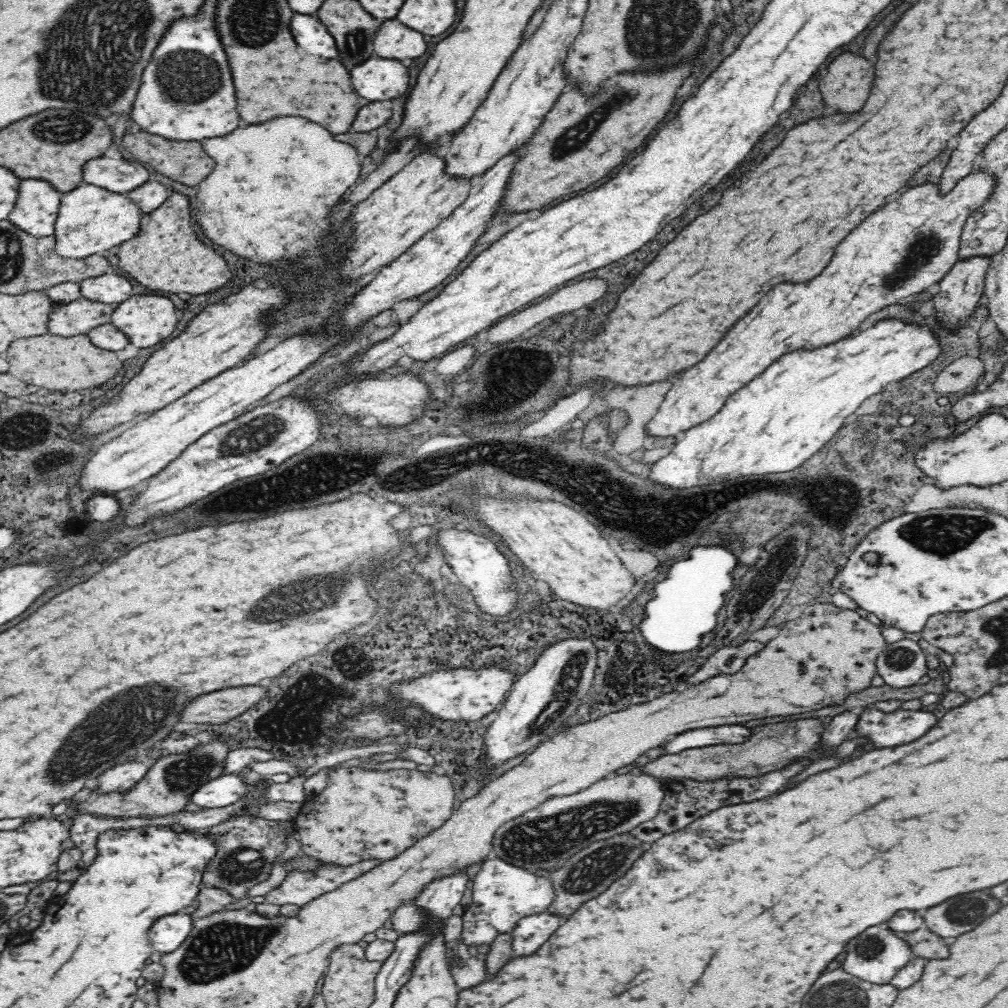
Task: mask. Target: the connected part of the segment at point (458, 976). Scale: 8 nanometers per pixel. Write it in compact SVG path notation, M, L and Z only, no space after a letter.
M455 951L454 955L447 958L447 963L458 988L470 988L488 978L486 961L483 956L470 955L468 958L461 958L456 953Z

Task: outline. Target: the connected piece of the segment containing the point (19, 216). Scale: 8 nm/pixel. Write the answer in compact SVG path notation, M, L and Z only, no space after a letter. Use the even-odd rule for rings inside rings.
M24 180L10 222L38 238L53 236L60 206L62 192L58 192L50 182Z

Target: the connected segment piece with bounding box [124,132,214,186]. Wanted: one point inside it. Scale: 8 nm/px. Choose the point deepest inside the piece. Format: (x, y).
(189, 164)

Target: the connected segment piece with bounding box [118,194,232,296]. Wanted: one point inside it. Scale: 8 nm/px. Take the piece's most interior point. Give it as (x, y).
(167, 256)

